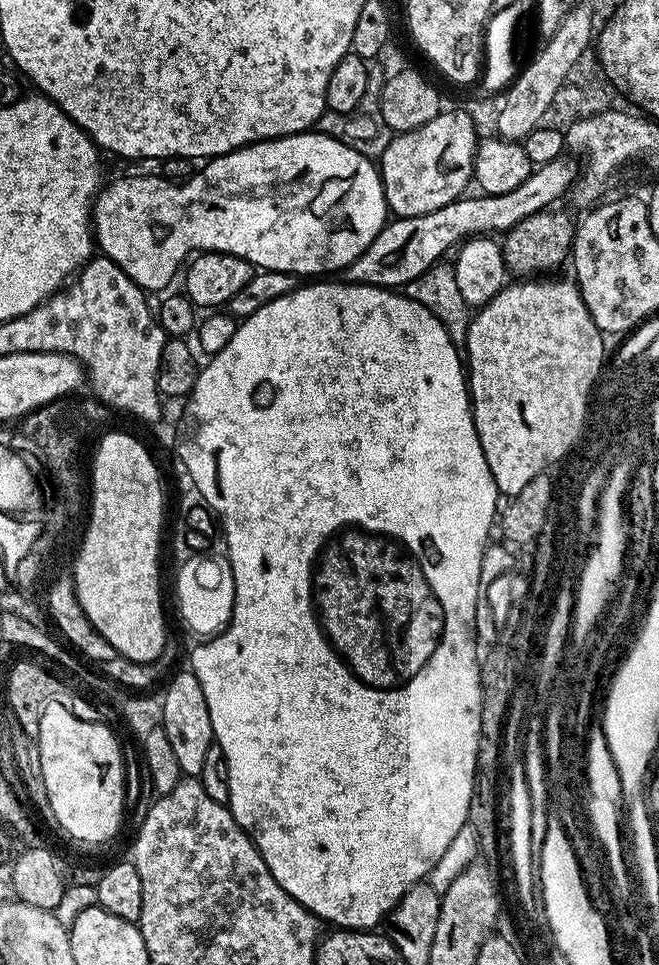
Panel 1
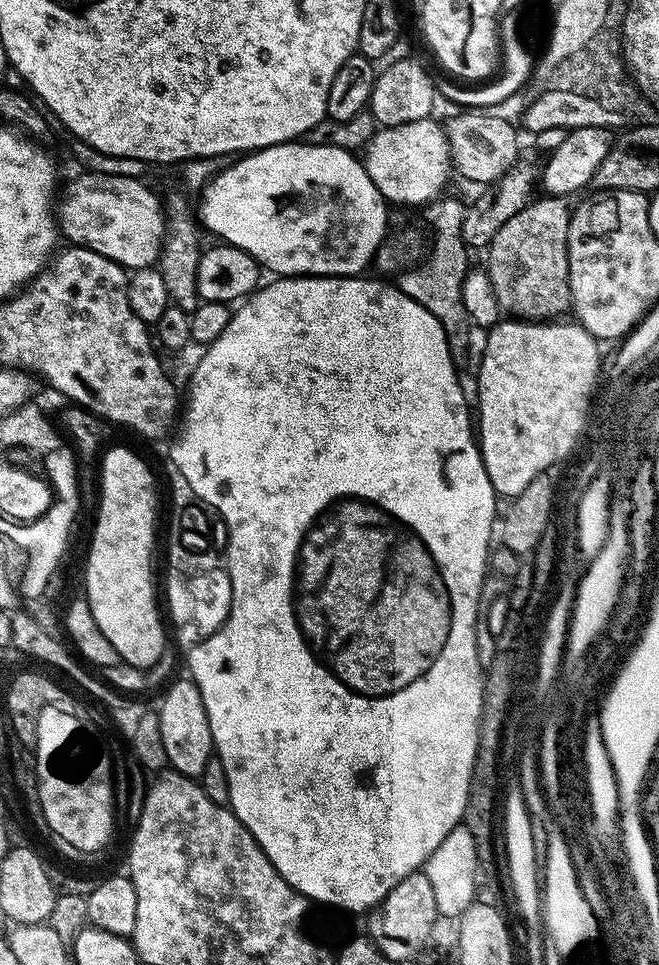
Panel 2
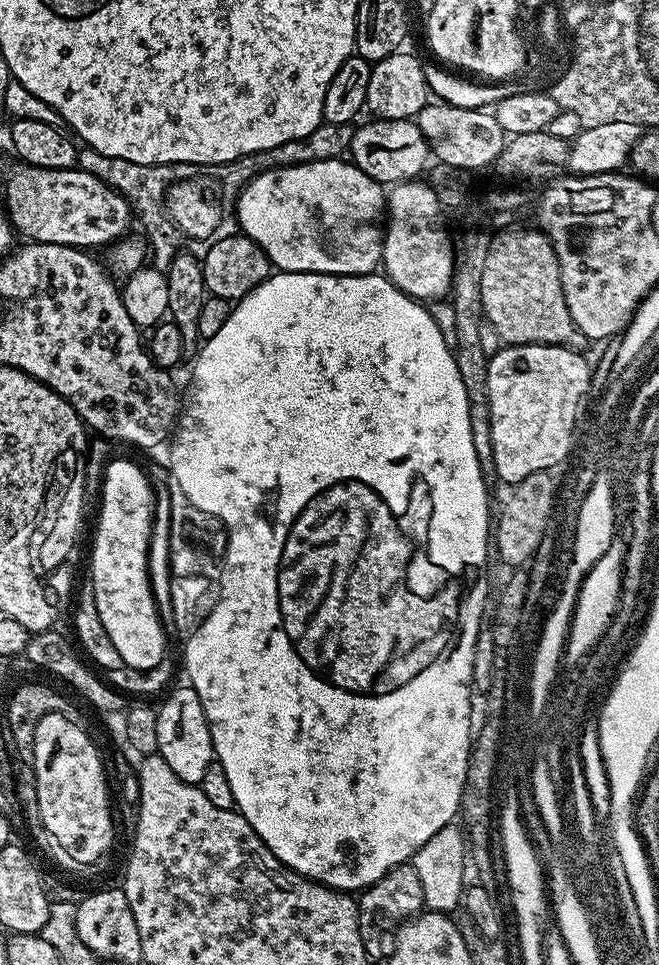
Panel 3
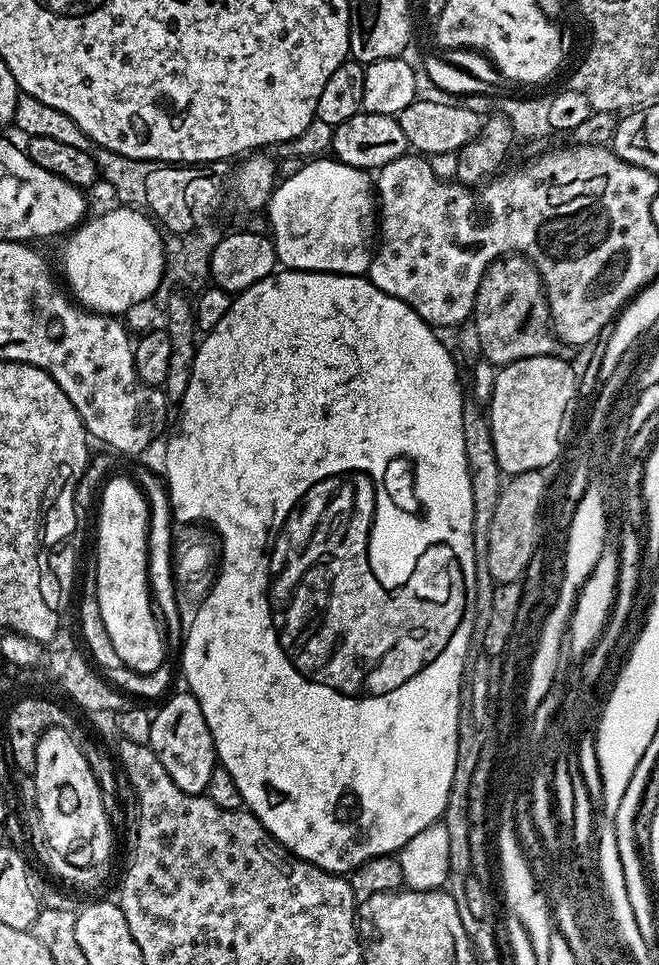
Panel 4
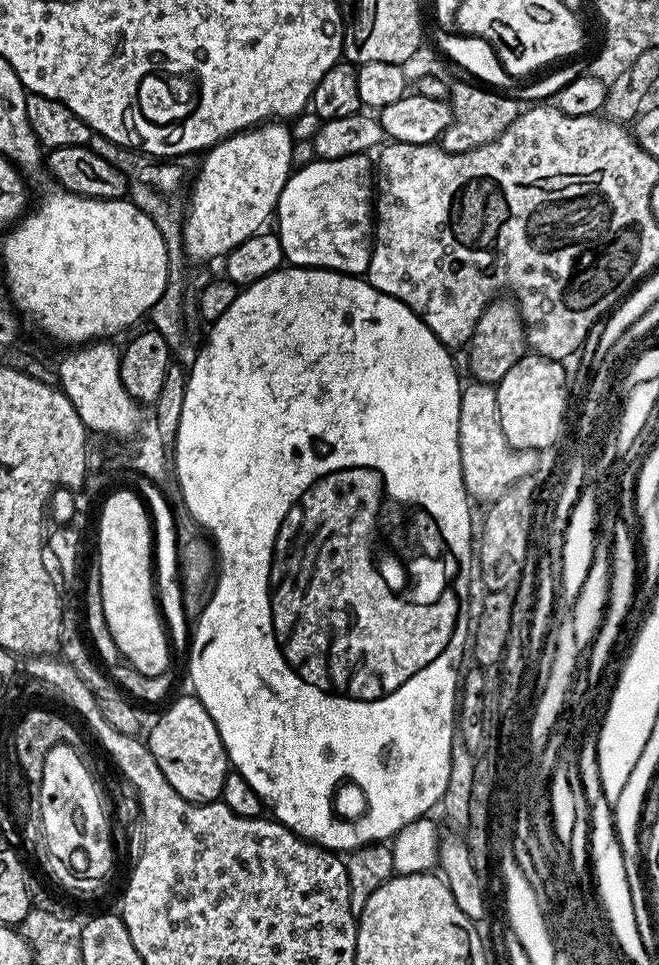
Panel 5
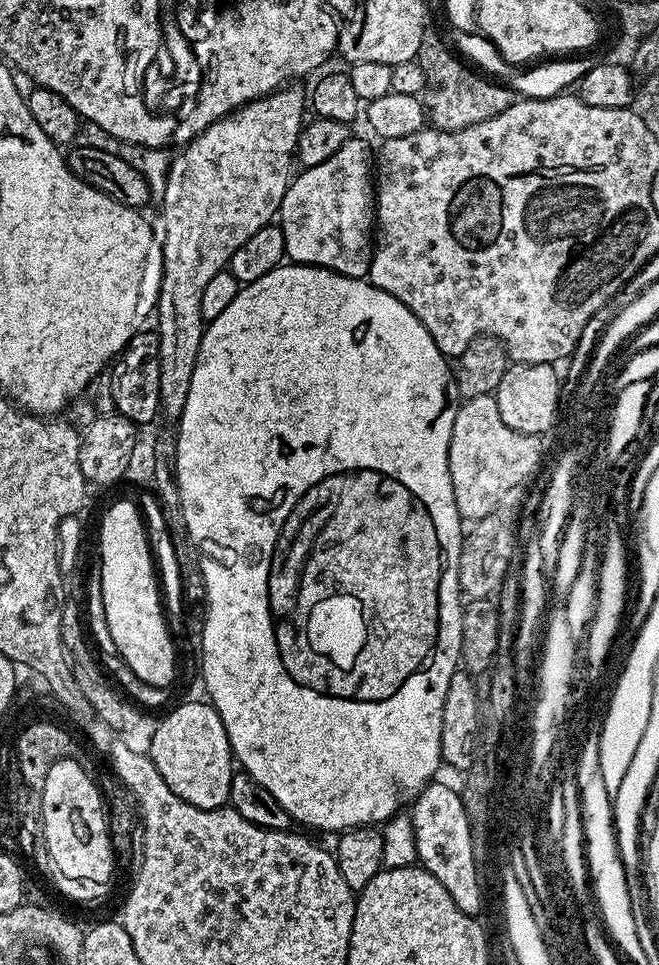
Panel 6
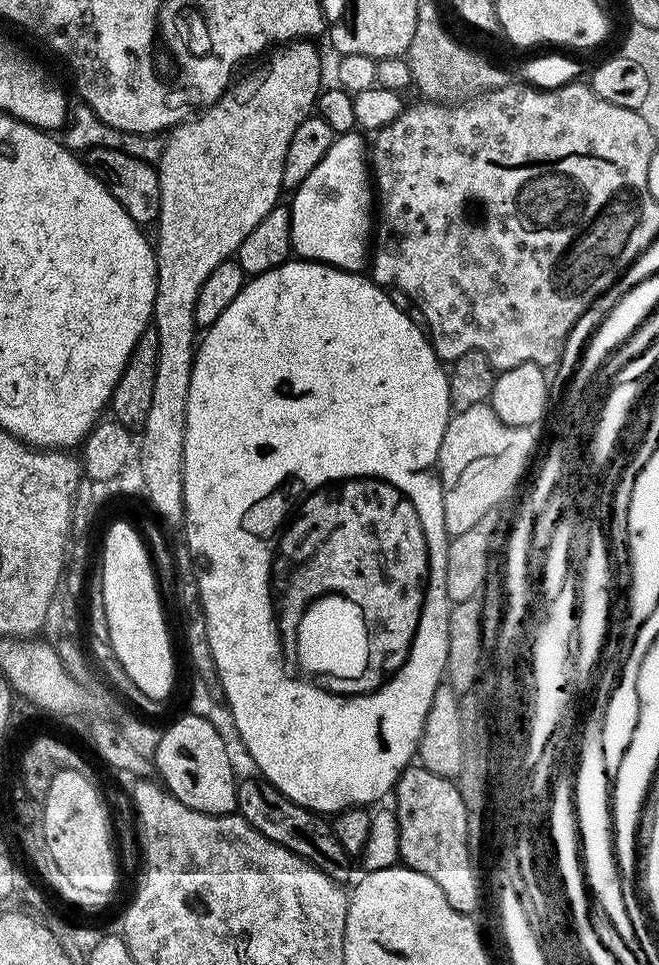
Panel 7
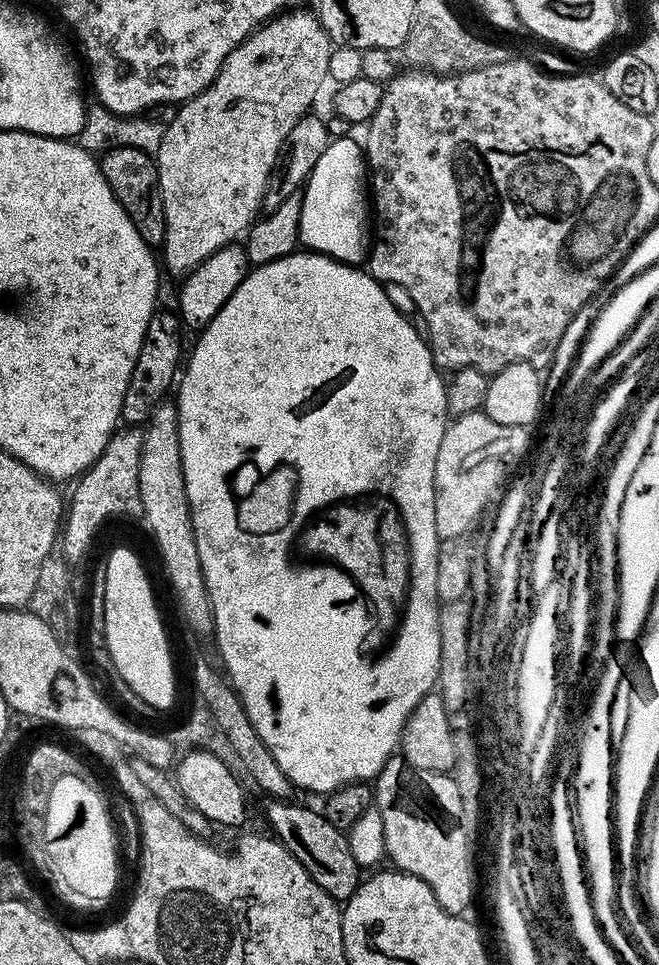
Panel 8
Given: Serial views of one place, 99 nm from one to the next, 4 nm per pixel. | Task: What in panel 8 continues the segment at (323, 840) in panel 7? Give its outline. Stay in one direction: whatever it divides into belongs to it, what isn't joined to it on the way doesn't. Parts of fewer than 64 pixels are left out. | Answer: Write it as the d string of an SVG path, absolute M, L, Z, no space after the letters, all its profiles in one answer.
M269 799L264 808L264 816L272 827L271 835L284 845L284 849L298 862L302 862L304 869L338 902L348 901L356 893L362 879L362 869L354 858L354 850L350 850L350 842L345 832L338 830L338 826L330 826L326 822L323 811L303 808L300 804L292 804L289 799Z

